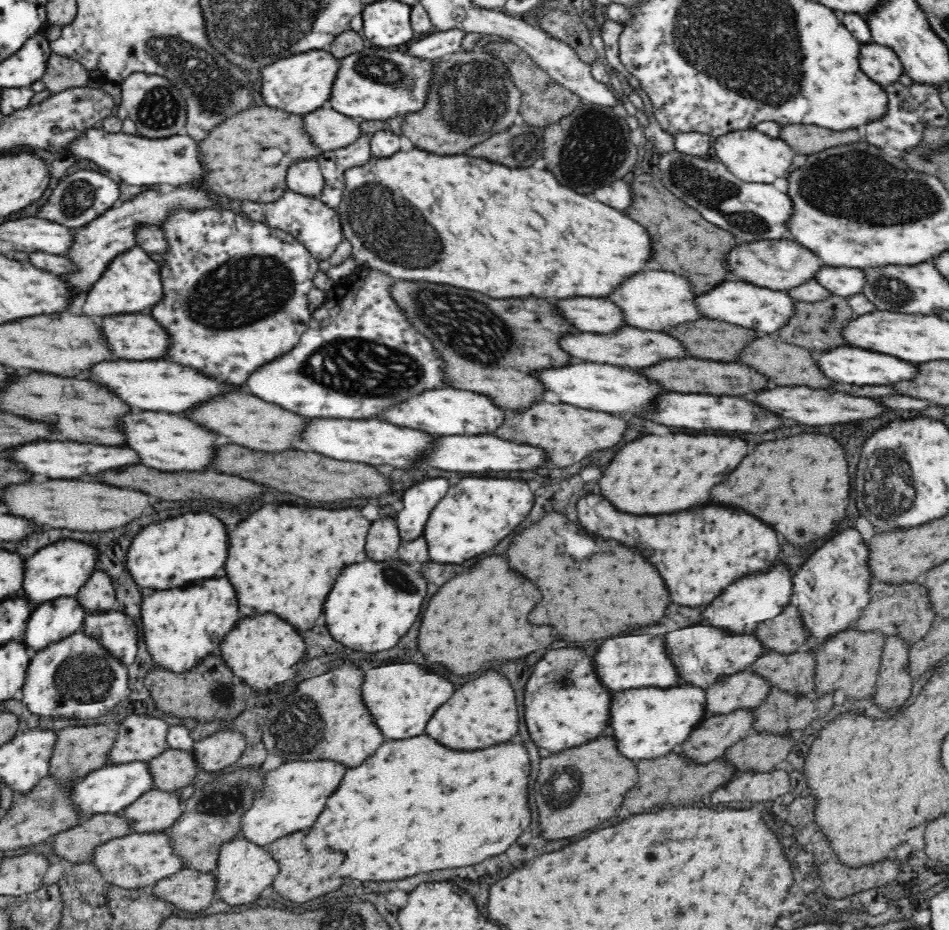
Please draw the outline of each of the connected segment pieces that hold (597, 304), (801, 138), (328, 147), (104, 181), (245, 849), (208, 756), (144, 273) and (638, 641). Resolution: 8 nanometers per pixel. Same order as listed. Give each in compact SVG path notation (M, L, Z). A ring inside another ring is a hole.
M572 298L572 302L560 302L560 306L564 306L564 314L568 314L582 332L612 334L628 326L624 310L606 298Z
M782 125L779 139L787 142L798 154L812 155L835 146L858 143L858 130L834 132L813 125Z
M330 102L314 112L304 115L308 130L316 145L323 151L336 151L350 146L365 131L363 121L357 117L346 116L334 109Z
M84 169L60 180L56 188L52 190L46 204L42 206L42 210L38 210L37 214L40 218L79 229L111 209L118 198L120 198L120 182L118 180L112 178L110 174L105 176L100 171Z
M243 838L225 842L219 849L216 868L210 872L216 880L216 896L228 906L242 906L258 900L258 896L276 876L276 862L270 858L270 854L260 846L244 842Z
M231 726L192 743L191 752L195 760L196 770L215 772L224 770L238 762L245 749L245 740Z
M140 246L120 254L104 274L87 291L84 302L84 314L88 316L114 316L114 314L148 313L164 298L162 285L162 267L160 262L154 262Z
M620 636L604 640L592 658L594 672L600 684L608 692L622 692L630 688L668 688L674 686L676 674L672 674L672 664L664 658L662 636Z

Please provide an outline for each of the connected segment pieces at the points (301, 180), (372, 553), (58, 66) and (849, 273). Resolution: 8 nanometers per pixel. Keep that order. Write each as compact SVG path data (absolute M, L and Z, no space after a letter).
M315 159L300 160L288 170L288 188L302 196L319 198L326 186L326 179Z
M382 518L382 520L376 520L368 532L366 554L374 562L384 562L397 556L400 543L400 535L396 526L390 520Z
M52 52L48 64L42 81L52 94L69 88L86 87L88 80L91 80L82 63L72 58L60 57Z
M848 267L822 268L814 280L822 284L832 294L849 298L854 294L862 294L868 286L868 277L863 269L852 269Z

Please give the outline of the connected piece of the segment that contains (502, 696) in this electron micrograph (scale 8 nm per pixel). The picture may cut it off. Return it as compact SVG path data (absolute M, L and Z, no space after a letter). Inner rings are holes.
M490 670L480 678L464 684L426 724L426 734L434 738L438 744L458 750L458 752L474 752L484 750L496 744L508 742L518 732L518 708L514 700L514 692L504 676Z

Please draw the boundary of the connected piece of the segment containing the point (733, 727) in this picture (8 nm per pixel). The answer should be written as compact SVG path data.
M738 709L726 716L712 716L680 744L680 754L696 764L720 759L730 745L753 733L752 723L750 710Z

